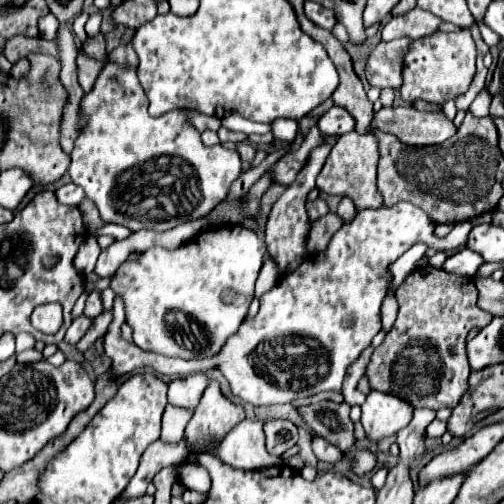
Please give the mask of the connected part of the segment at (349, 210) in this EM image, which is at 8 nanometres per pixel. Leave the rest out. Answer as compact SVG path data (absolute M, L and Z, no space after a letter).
M342 199L336 213L342 217L344 223L348 223L348 221L352 221L356 217L358 211L356 211L356 207L352 207L352 199Z

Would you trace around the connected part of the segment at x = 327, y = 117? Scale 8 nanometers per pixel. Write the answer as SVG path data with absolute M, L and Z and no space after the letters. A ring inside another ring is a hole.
M332 107L328 113L324 113L320 119L318 119L318 127L324 135L344 135L348 131L354 131L354 119L352 115L342 109L342 107Z

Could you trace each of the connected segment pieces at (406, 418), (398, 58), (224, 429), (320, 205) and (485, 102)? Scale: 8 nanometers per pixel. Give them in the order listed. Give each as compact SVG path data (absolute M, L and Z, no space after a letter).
M370 391L362 405L360 421L364 425L366 437L370 441L380 441L384 437L396 435L402 427L406 427L412 419L412 411L412 405L394 395Z
M400 37L394 41L380 41L370 53L368 63L366 63L368 83L380 89L382 87L400 89L404 55L408 53L410 43L412 43L410 37Z
M210 381L200 405L194 409L190 423L186 425L184 439L188 443L204 443L204 439L222 441L224 435L244 419L244 409L230 403L222 393L218 381Z
M316 199L316 201L308 201L308 215L312 221L324 217L328 213L328 205L324 199Z
M482 89L480 93L478 93L478 97L472 101L472 105L470 105L470 113L472 115L476 115L478 119L482 119L482 117L490 117L490 111L488 111L488 107L490 107L490 95L488 95L488 91L486 89Z

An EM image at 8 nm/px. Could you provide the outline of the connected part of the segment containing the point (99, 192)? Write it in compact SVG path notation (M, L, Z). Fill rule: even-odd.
M108 61L106 67L98 73L98 79L90 93L86 93L80 101L80 119L84 119L84 127L76 137L74 151L70 153L72 163L68 173L72 181L84 189L86 197L90 197L98 205L100 215L106 223L118 223L132 231L164 231L182 223L184 219L198 219L210 213L226 197L230 183L240 175L240 155L222 145L206 147L200 139L200 133L186 121L186 115L182 111L170 111L160 117L148 115L148 99L144 95L144 89L140 87L134 65L118 65ZM160 155L182 157L196 171L200 203L192 209L192 217L148 223L142 219L128 219L128 215L120 215L120 211L116 211L116 203L112 203L112 195L116 195L116 179L120 179L124 171Z

